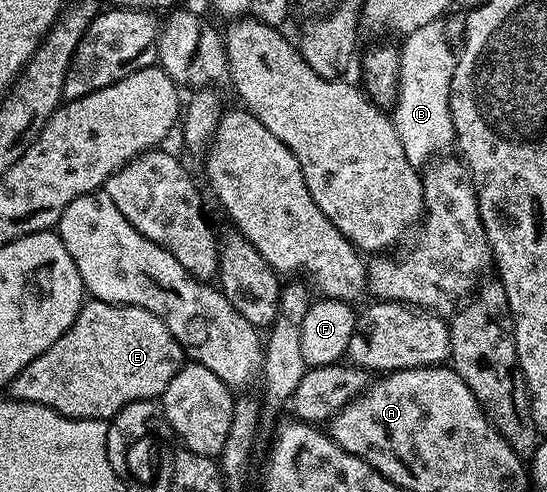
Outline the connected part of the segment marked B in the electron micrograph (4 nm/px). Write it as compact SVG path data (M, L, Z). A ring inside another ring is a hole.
M441 20L410 32L400 41L401 69L397 83L397 98L391 108L391 119L403 142L407 162L425 166L440 157L455 144L451 118L451 78L455 74L455 50L446 40L445 25Z

